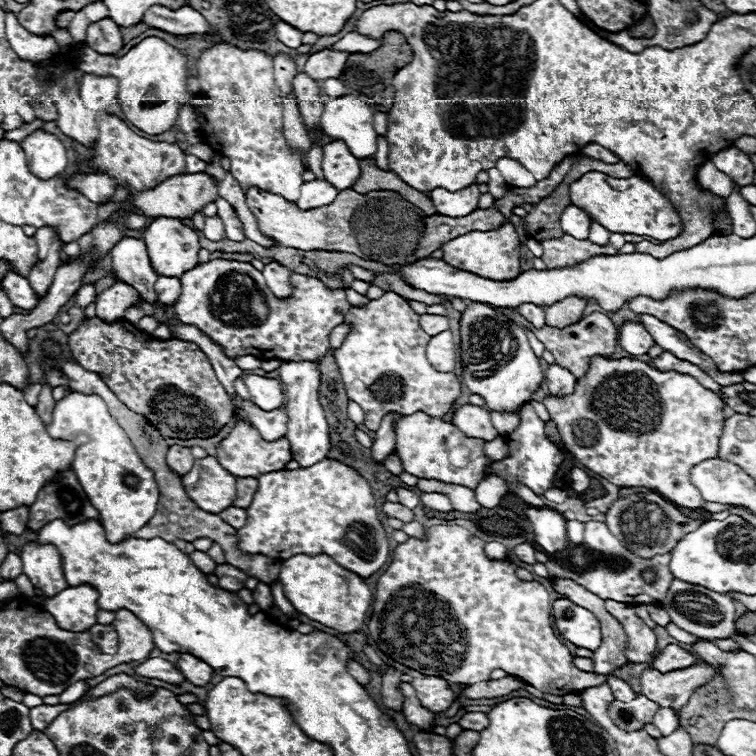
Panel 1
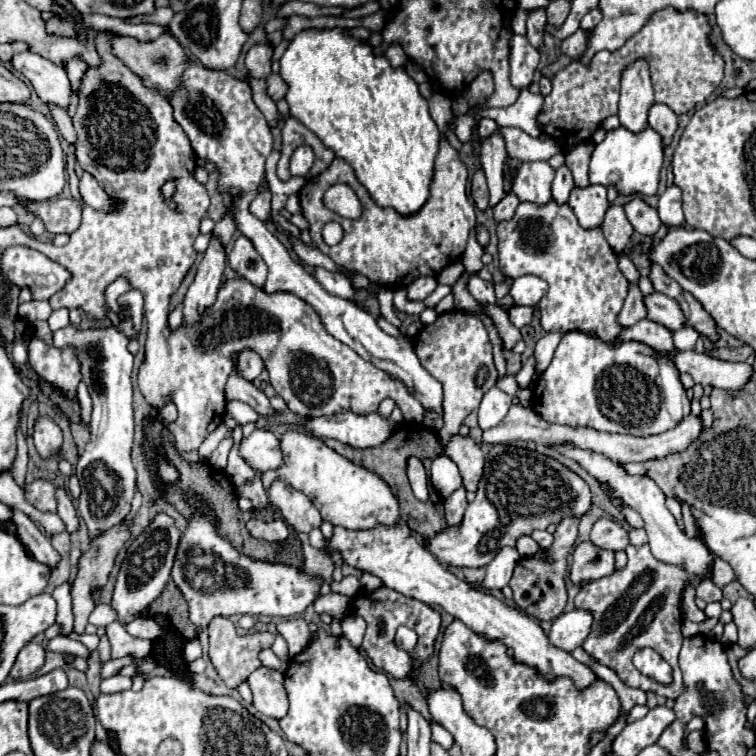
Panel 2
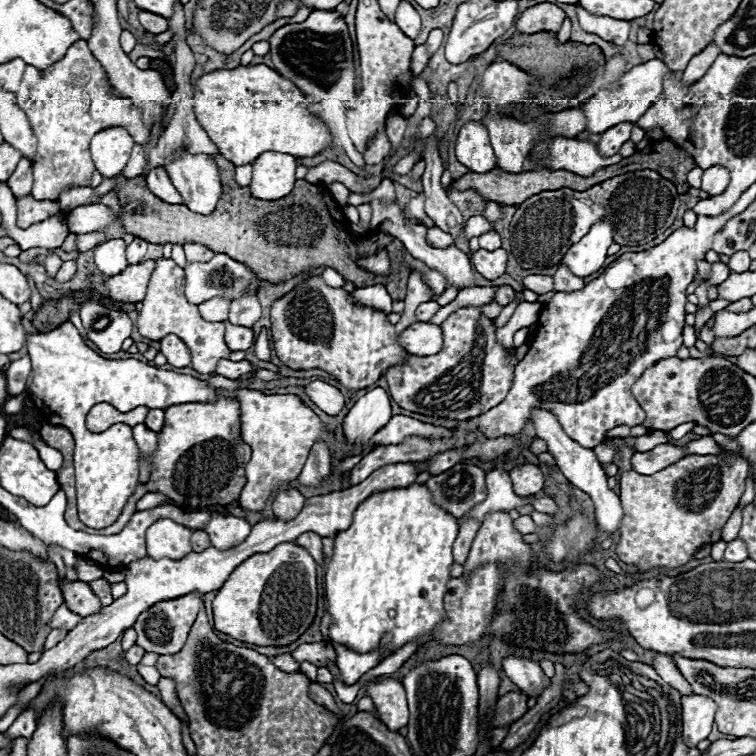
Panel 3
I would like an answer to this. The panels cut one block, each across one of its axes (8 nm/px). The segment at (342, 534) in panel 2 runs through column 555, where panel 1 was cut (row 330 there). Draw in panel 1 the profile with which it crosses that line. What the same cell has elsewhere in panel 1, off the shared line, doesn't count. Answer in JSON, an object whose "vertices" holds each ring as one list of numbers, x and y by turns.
{"vertices":[[642,314,640,320,638,320,654,338,654,342,666,350,666,352,672,352,674,356,680,356,680,360,688,360,700,368,704,368,704,372,708,372,708,376,712,376,718,384,738,384,742,382,742,372,732,372,732,374,726,374,726,372,720,372,716,368,716,364,704,354,700,352,696,346,692,346,692,342,682,334,678,332,676,328,656,320,654,316,648,316,648,314]]}

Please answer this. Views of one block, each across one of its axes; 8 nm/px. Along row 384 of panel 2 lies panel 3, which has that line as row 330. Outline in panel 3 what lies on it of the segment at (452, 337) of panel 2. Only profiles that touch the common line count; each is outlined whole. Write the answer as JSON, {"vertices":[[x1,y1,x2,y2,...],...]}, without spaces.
{"vertices":[[460,308,440,324,444,348,436,356,410,356,406,364,388,368,384,376,390,386,390,396,398,406,426,416,470,420,504,400,514,380,514,368,506,362,508,352,496,344,492,320,478,314,478,310]]}

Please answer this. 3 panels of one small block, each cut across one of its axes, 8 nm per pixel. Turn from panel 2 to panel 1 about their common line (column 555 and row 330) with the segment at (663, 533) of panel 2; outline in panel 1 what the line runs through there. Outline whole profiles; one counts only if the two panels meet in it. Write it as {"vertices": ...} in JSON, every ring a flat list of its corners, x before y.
{"vertices":[[444,330,430,338,426,346,426,356,436,370,452,372,458,360,458,348,452,332]]}

